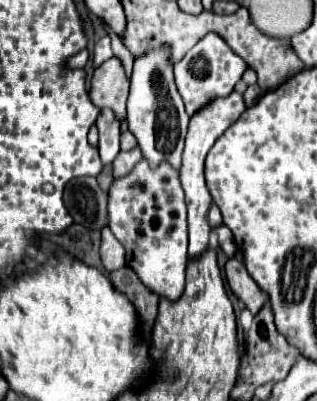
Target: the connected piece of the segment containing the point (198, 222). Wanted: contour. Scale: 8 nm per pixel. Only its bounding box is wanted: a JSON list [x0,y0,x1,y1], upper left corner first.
[180,90,246,258]

